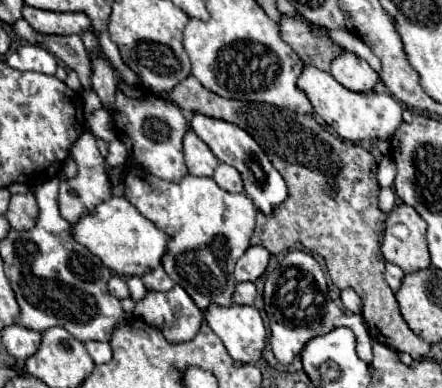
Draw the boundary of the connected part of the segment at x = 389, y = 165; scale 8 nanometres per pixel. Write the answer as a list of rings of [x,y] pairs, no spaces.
[[[382,157],[380,165],[378,165],[378,185],[380,187],[392,187],[394,185],[394,177],[396,177],[396,165],[390,157]]]

